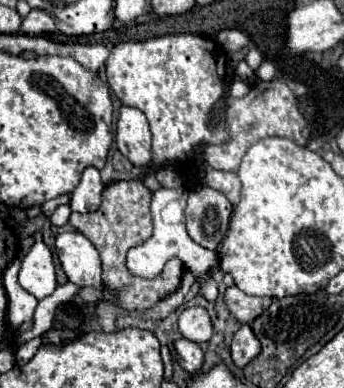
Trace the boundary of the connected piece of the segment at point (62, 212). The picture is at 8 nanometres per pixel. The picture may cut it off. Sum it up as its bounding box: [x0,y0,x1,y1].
[51,204,71,226]

